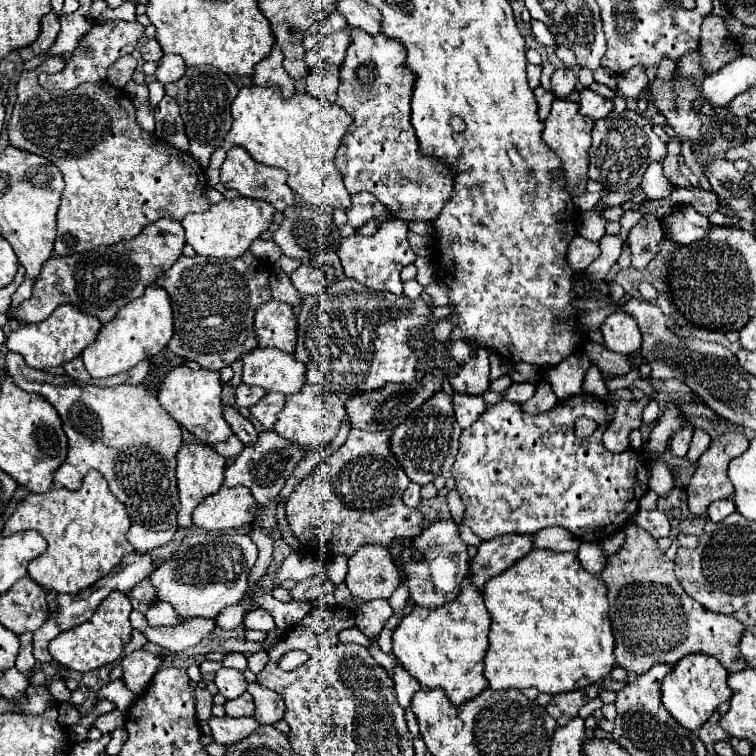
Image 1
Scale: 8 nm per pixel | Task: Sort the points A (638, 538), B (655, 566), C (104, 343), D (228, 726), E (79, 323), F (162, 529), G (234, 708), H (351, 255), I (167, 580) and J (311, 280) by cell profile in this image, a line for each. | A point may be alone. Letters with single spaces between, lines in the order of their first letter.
A B
C
D
E
F
G
H
I
J

